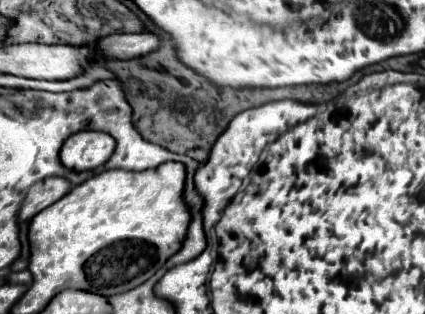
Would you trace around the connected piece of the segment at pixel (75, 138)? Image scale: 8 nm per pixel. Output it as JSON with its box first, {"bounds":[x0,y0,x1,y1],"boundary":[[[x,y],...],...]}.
{"bounds":[60,132,116,172],"boundary":[[[76,132],[64,142],[60,150],[60,162],[64,168],[74,172],[96,170],[108,162],[114,148],[116,142],[106,132]]]}

